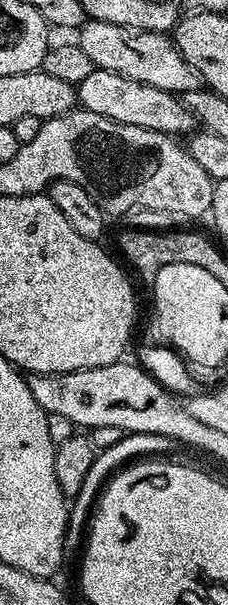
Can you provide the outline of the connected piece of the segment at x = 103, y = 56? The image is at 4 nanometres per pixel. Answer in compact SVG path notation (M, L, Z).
M108 20L82 23L76 34L76 45L92 60L99 70L116 72L128 80L136 80L140 84L148 84L152 88L160 88L169 94L183 95L187 90L199 89L198 74L174 45L169 33L161 34L161 29L139 30L136 26L121 26Z

